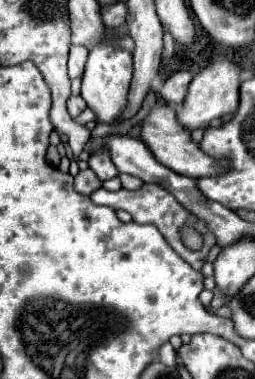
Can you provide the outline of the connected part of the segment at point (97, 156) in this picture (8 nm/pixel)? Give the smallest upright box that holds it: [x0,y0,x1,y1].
[88,149,118,181]

